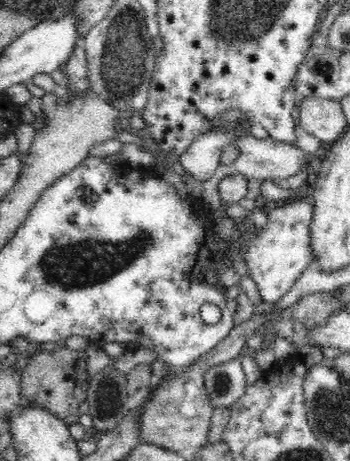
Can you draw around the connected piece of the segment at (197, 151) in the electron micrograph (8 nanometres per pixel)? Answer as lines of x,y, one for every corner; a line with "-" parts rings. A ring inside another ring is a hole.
245,123
234,129
211,129
211,132
197,137
187,152
179,157
181,165
197,181
208,181
220,165
220,155
224,149
236,145
249,134
249,126
245,126

